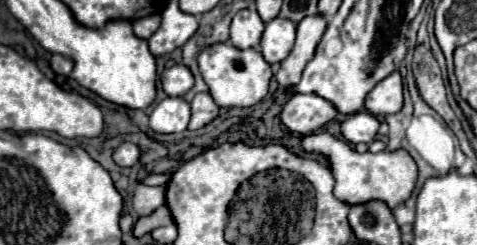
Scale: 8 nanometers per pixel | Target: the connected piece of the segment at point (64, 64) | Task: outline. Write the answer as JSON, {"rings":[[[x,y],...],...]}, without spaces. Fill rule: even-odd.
{"rings":[[[53,54],[51,60],[49,60],[49,64],[51,64],[53,72],[61,74],[61,76],[67,76],[71,72],[71,68],[73,68],[73,62],[69,58],[61,56],[61,54]]]}

